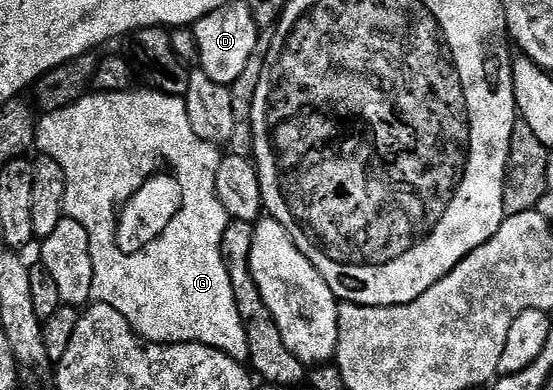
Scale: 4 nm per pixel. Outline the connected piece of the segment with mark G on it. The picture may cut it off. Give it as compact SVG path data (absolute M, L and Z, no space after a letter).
M142 88L142 93L98 93L86 95L74 105L63 107L54 113L46 113L37 123L36 148L44 156L55 159L59 167L63 167L65 176L65 216L83 223L83 231L87 231L87 239L91 239L91 267L95 267L95 279L91 283L92 300L98 305L115 307L123 319L146 341L154 345L206 345L212 349L223 351L228 357L242 363L248 362L247 335L239 315L239 307L235 303L235 291L231 287L231 275L227 275L227 267L223 263L221 244L223 231L227 231L231 220L223 203L217 198L215 191L215 175L223 153L210 141L199 139L195 131L191 131L191 119L187 119L187 107L184 97L172 97L166 93L158 93L156 89Z

